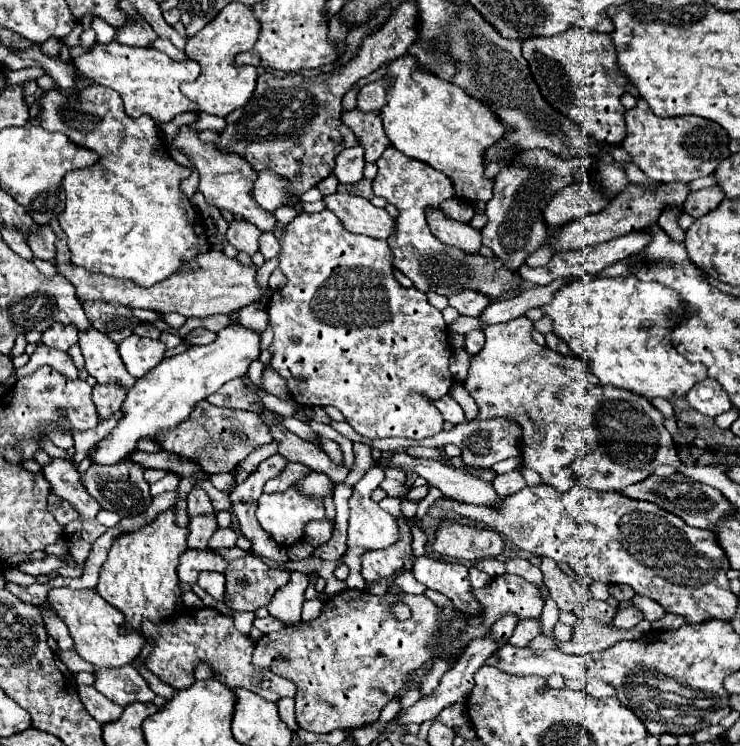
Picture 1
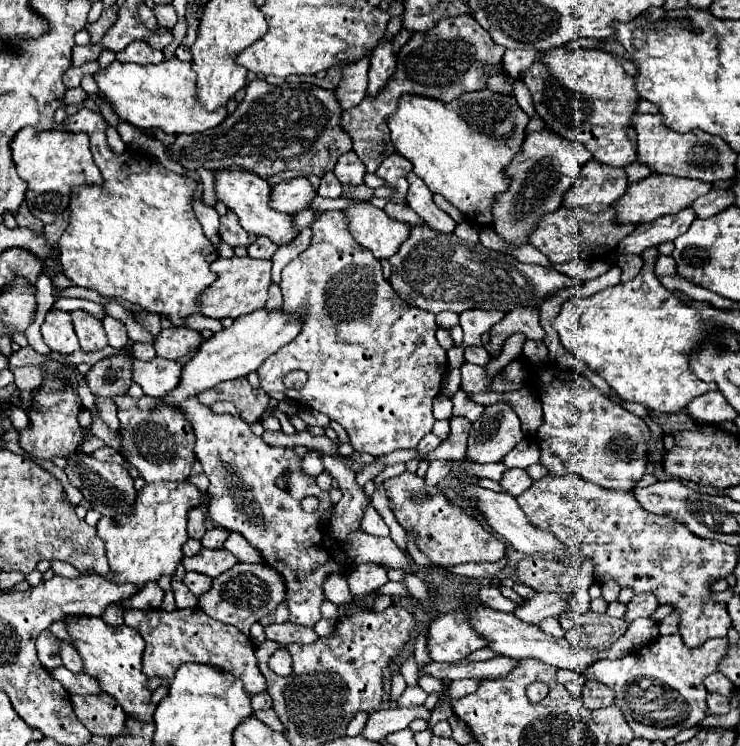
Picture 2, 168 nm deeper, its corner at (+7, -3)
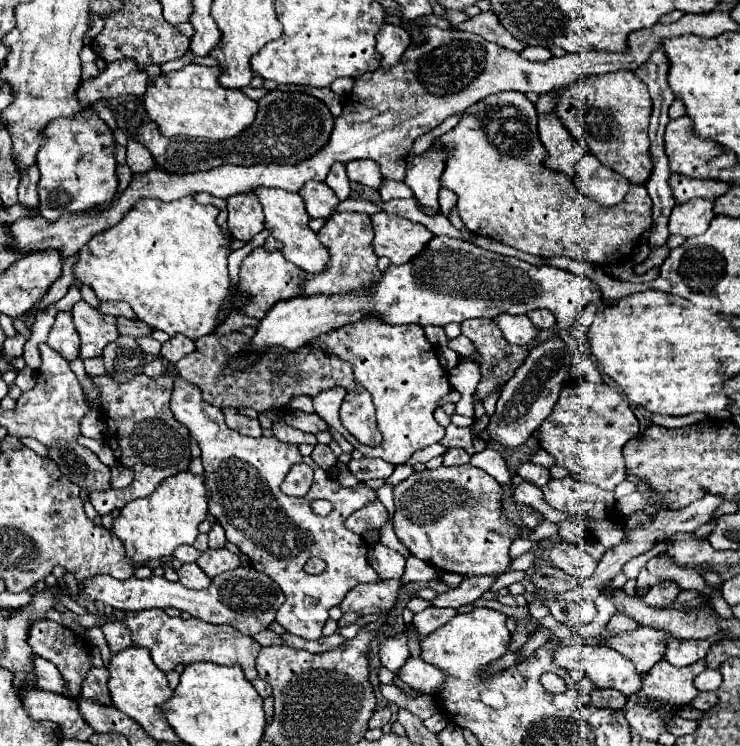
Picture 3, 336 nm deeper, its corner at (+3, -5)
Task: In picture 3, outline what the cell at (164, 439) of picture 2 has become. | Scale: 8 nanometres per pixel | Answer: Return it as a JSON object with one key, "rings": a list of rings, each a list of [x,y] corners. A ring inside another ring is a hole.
{"rings":[[[102,375],[90,377],[90,381],[100,391],[98,407],[106,415],[106,443],[112,449],[114,457],[134,471],[134,481],[130,487],[90,495],[94,509],[100,515],[108,515],[114,509],[122,509],[128,501],[148,497],[166,477],[172,477],[180,471],[188,471],[190,433],[180,421],[176,421],[174,413],[170,411],[170,395],[174,389],[172,375],[160,379],[140,375],[126,383],[116,383],[114,379]]]}

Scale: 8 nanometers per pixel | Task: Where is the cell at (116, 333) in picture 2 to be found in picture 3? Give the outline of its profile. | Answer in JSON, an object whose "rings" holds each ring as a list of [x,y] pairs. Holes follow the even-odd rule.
{"rings":[[[118,317],[118,331],[122,335],[132,335],[132,337],[148,337],[152,335],[152,327],[146,325],[144,321],[138,319],[126,319],[126,317]]]}

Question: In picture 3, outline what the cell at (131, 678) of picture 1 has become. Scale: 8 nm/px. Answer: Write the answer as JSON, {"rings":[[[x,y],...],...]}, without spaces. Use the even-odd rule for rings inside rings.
{"rings":[[[34,655],[32,661],[36,669],[36,683],[40,685],[40,689],[48,689],[52,693],[64,693],[64,679],[60,677],[58,669],[50,661],[38,655]]]}

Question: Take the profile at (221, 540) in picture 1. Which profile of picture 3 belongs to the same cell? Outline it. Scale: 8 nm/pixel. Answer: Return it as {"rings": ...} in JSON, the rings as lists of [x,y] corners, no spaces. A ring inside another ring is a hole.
{"rings":[[[212,523],[212,529],[208,533],[208,545],[210,549],[222,549],[226,543],[226,537],[224,537],[224,529],[220,527],[220,523]]]}

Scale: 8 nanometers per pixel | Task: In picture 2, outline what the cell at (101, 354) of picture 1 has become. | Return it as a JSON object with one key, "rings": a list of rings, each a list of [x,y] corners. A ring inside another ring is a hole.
{"rings":[[[80,309],[78,311],[72,311],[70,315],[72,315],[74,331],[76,331],[76,337],[80,341],[82,351],[86,353],[100,351],[108,345],[100,319],[96,319],[96,317],[88,315],[86,311],[80,311]]]}

